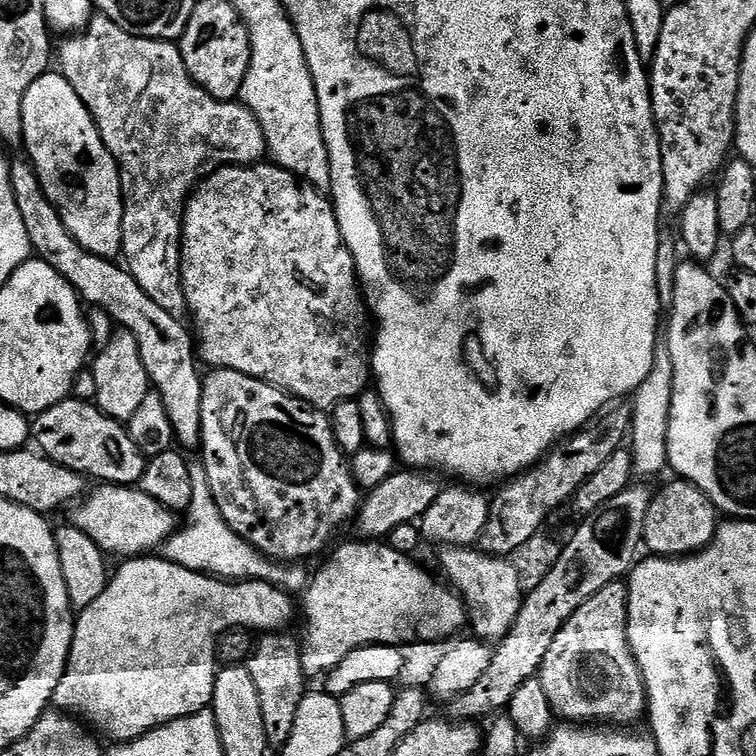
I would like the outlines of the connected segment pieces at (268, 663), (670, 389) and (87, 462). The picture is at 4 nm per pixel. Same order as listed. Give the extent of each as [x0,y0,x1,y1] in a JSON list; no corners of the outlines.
[[246,634,306,749],[630,342,674,476],[30,398,146,486]]

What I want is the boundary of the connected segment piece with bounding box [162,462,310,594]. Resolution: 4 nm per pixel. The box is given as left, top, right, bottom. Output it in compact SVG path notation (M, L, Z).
M203 463L192 464L190 478L194 482L192 506L186 513L188 525L181 527L168 537L162 548L163 559L171 564L189 568L217 578L235 578L241 580L265 580L275 588L281 588L289 594L303 594L308 591L310 572L296 562L277 562L269 560L263 552L244 541L222 518L210 490Z

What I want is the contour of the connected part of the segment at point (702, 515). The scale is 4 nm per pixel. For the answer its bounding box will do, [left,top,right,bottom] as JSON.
[643,478,718,556]

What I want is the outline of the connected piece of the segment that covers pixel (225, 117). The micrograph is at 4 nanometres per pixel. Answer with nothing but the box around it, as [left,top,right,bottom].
[58,14,268,317]

